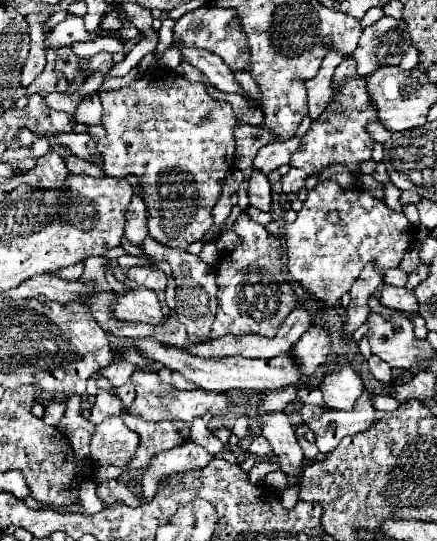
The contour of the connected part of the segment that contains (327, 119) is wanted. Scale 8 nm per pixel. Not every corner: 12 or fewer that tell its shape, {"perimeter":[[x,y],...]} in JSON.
{"perimeter":[[345,57],[333,99],[301,137],[281,177],[285,193],[339,163],[353,177],[371,159],[379,121],[367,77]]}

